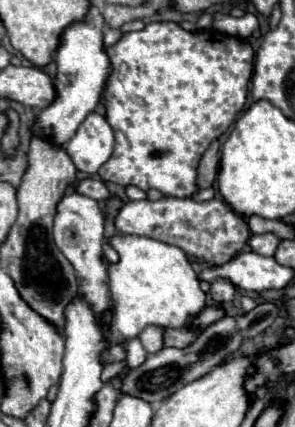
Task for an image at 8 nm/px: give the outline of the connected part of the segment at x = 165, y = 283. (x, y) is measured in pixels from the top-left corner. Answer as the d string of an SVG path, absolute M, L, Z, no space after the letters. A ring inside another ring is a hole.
M122 235L122 237L110 237L110 245L118 251L120 261L116 265L108 265L108 285L110 285L110 297L114 305L114 317L112 327L122 333L124 339L136 339L148 325L158 325L162 329L180 329L190 319L200 315L206 307L206 293L200 289L200 279L194 273L192 265L186 259L186 253L174 245L148 239L148 237L136 237L136 235Z

